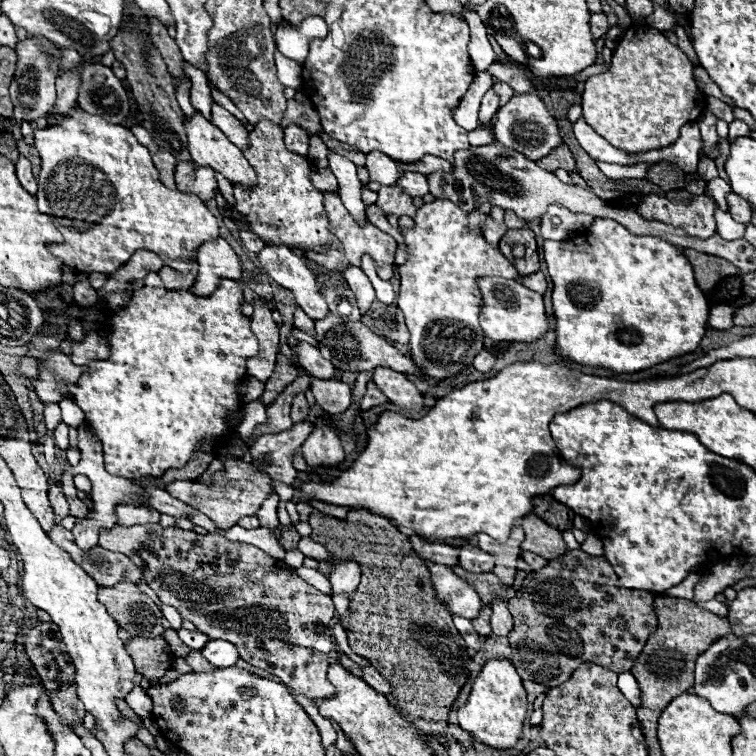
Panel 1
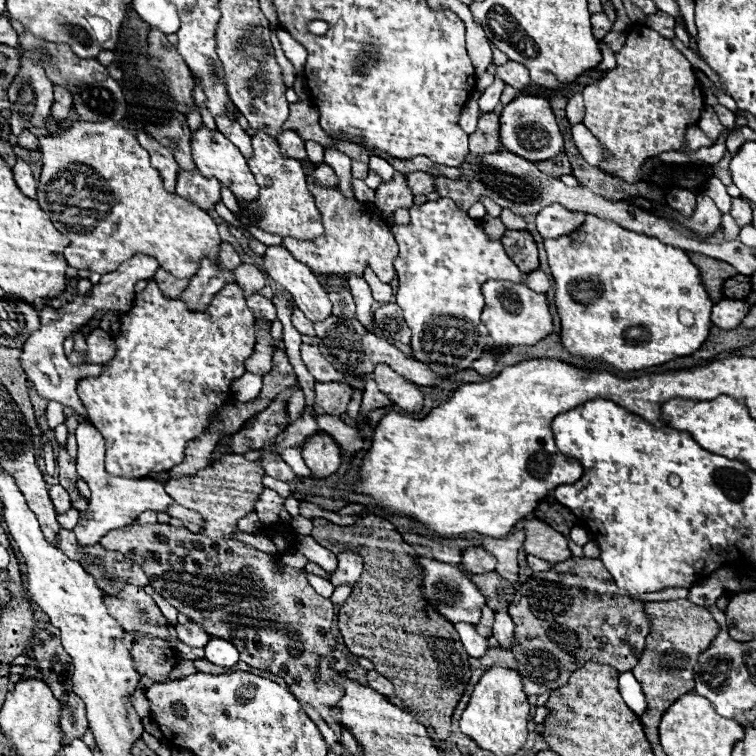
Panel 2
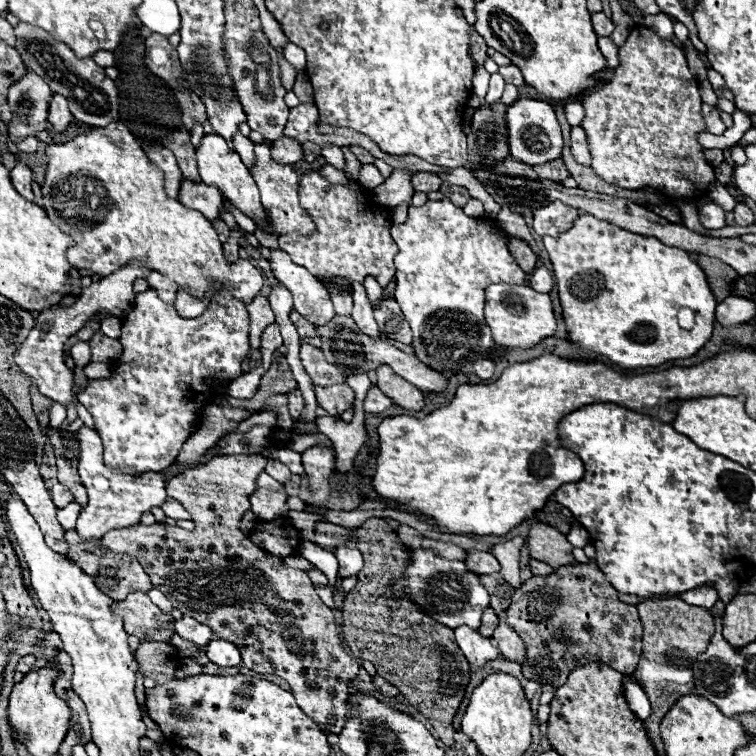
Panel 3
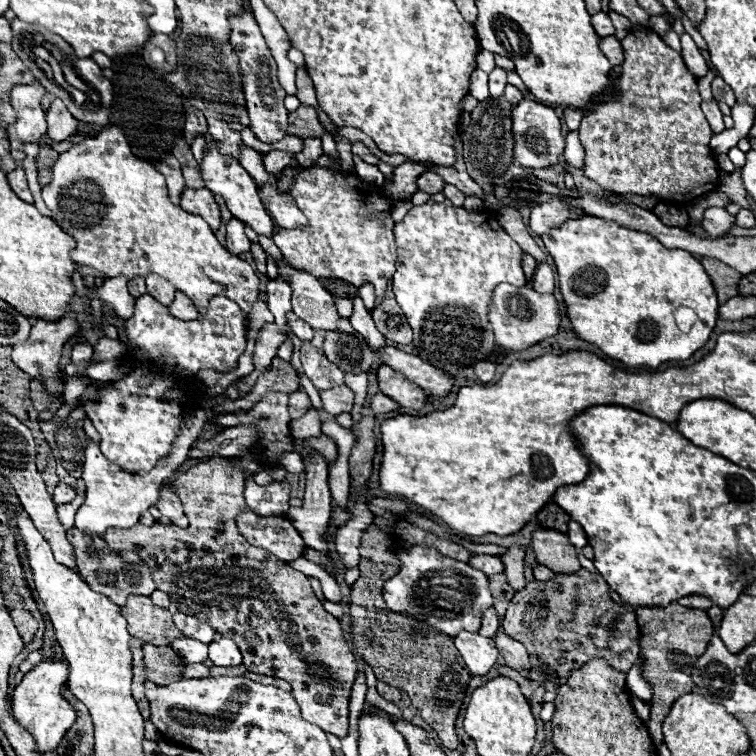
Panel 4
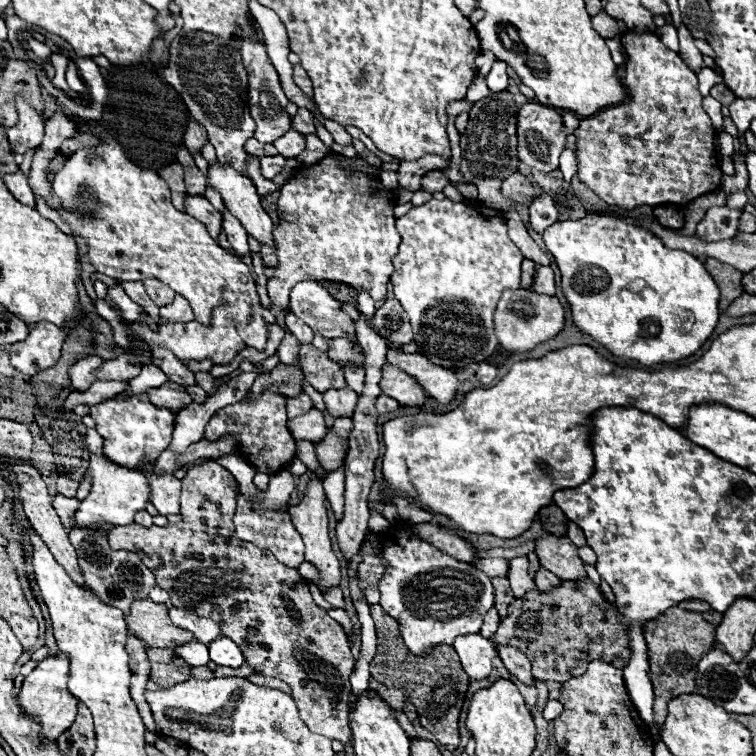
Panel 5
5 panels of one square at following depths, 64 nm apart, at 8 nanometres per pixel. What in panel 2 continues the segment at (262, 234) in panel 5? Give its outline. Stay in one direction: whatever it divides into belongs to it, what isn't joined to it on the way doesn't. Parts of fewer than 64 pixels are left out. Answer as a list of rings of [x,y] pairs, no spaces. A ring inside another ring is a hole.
[[[202,126],[194,138],[192,138],[192,158],[196,162],[196,168],[202,172],[202,176],[214,176],[216,180],[220,180],[234,196],[236,200],[256,200],[258,198],[258,184],[244,160],[244,156],[238,152],[238,148],[234,148],[234,144],[230,144],[230,140],[218,132],[218,130],[208,130],[206,126]]]

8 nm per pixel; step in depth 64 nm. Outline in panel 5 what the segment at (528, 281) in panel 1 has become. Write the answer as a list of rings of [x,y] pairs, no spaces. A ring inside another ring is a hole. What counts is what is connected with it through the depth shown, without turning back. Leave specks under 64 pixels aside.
[[[540,266],[536,270],[536,278],[532,284],[532,290],[538,294],[548,294],[554,296],[556,294],[556,282],[554,282],[554,272],[550,266]]]

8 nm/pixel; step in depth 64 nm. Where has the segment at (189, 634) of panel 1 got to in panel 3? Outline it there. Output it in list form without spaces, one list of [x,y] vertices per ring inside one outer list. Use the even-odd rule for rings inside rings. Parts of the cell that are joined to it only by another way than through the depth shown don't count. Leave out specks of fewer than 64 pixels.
[[[182,616],[180,620],[176,620],[176,632],[198,646],[206,646],[212,640],[212,630],[190,616]]]

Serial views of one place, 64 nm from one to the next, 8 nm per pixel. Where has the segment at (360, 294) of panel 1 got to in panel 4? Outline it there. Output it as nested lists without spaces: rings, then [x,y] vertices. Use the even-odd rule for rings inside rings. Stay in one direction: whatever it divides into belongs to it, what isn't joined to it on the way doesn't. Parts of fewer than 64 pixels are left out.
[[[360,296],[354,298],[354,314],[350,316],[350,324],[354,326],[356,334],[362,336],[366,340],[366,344],[370,344],[370,348],[378,350],[378,348],[384,348],[386,346],[386,338],[376,330],[374,322],[372,322],[372,316],[364,308]]]

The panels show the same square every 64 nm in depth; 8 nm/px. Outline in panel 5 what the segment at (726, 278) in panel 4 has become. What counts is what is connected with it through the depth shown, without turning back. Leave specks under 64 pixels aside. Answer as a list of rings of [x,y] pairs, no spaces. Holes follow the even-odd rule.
[[[716,258],[706,260],[706,270],[712,274],[720,288],[720,310],[724,312],[738,296],[742,296],[742,272],[736,270],[734,266],[722,264]]]

